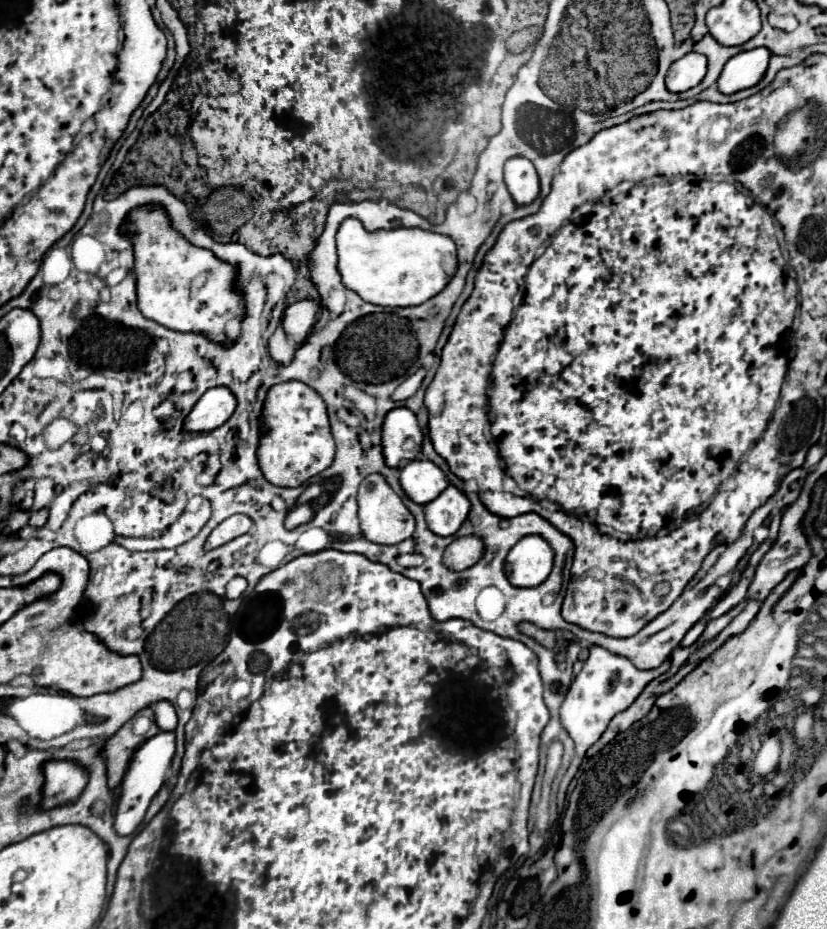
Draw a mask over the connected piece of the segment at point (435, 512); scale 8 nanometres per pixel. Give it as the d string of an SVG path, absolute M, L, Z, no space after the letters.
M449 484L433 502L425 504L427 526L437 536L453 536L465 522L469 510L469 498L459 488Z

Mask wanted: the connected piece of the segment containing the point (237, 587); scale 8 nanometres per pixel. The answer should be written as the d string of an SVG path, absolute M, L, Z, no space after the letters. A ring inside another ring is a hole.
M241 576L233 578L233 580L227 584L227 596L229 596L229 598L239 598L245 590L247 590L247 582L245 582L245 578L241 578Z

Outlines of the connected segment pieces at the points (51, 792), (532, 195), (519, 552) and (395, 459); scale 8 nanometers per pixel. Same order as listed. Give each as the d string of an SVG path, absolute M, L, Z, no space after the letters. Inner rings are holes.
M51 760L45 762L45 788L41 808L49 810L61 804L77 800L87 784L87 772L71 760Z
M523 156L509 158L505 162L505 184L515 200L515 204L531 204L539 196L539 174L531 160Z
M541 536L521 538L507 554L505 574L513 586L535 588L547 580L555 552Z
M393 408L383 422L383 456L391 468L417 458L424 439L417 416L407 408Z

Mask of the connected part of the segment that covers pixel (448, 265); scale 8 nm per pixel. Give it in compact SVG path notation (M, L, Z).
M347 218L337 232L337 254L343 284L365 302L379 306L419 306L437 296L457 272L457 244L445 234L421 228L393 228L367 232L355 218Z

